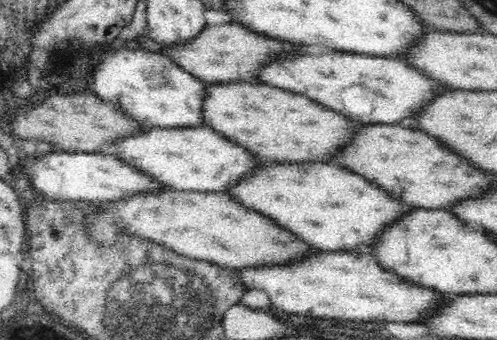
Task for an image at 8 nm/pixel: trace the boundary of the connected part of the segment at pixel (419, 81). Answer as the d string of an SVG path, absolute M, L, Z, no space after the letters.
M333 51L330 54L286 56L260 68L257 82L304 95L352 121L364 124L405 124L438 94L451 90L440 80L425 76L400 58L373 57Z

